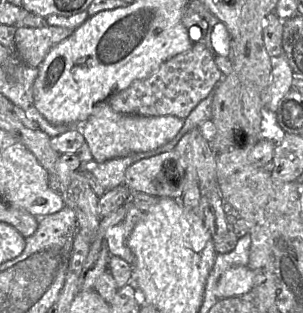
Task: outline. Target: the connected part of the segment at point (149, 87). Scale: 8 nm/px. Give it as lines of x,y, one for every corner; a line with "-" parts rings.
196,43
189,51
164,62
147,78
133,82
111,97
108,103
114,111
125,115
186,119
202,100
214,92
222,78
211,52
205,45

